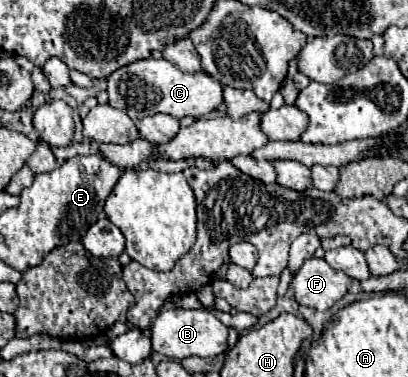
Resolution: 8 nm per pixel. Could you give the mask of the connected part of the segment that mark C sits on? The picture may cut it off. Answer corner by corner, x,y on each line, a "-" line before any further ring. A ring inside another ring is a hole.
152,57
120,67
108,77
110,105
126,111
134,121
156,113
166,113
176,119
204,117
222,103
222,91
222,83
210,77
208,73
184,73
170,61

